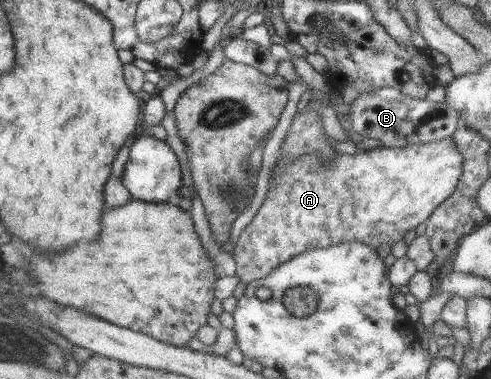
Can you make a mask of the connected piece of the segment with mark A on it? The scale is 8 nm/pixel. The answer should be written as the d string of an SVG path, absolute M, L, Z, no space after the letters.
M451 137L437 142L404 147L377 147L370 151L357 150L354 154L335 153L332 162L322 164L316 154L296 156L294 162L276 158L270 176L266 197L252 220L239 234L231 255L235 261L235 275L248 284L264 278L272 269L310 249L328 247L342 242L360 242L373 249L380 244L390 247L415 226L425 221L456 190L462 172L462 155Z

